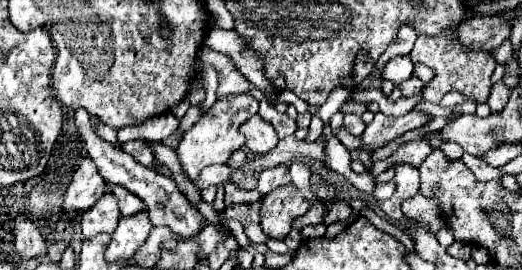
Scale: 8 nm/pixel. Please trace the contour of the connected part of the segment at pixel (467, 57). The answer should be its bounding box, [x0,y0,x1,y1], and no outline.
[410,28,496,104]

